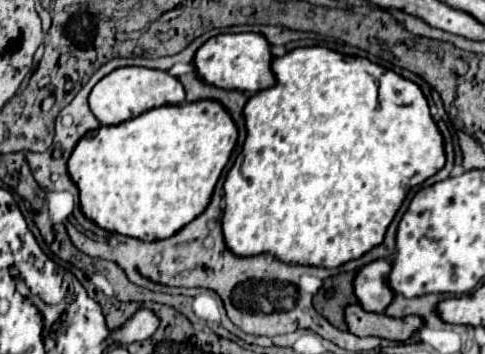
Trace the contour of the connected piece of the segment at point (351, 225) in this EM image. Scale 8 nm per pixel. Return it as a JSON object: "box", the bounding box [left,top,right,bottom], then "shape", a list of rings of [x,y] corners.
{"box":[195,33,445,267],"shape":[[[225,33],[225,35],[217,35],[211,37],[197,53],[195,53],[195,69],[201,75],[201,79],[209,85],[221,87],[221,89],[237,89],[243,93],[257,93],[253,95],[247,105],[245,105],[245,125],[247,125],[247,139],[243,145],[243,153],[241,153],[241,167],[237,171],[237,161],[235,165],[229,169],[227,177],[225,177],[225,211],[223,211],[223,235],[225,235],[225,243],[227,247],[237,253],[237,255],[261,255],[261,253],[271,253],[277,259],[281,259],[283,263],[297,263],[297,265],[317,265],[317,267],[339,267],[347,261],[359,259],[361,255],[365,255],[369,249],[377,247],[383,243],[385,231],[389,227],[389,223],[393,221],[395,213],[399,211],[399,207],[403,205],[407,193],[411,187],[423,183],[425,179],[429,179],[431,175],[435,175],[437,171],[443,169],[445,165],[445,141],[443,135],[437,127],[437,123],[433,121],[431,113],[429,113],[429,103],[421,91],[421,87],[409,79],[403,79],[401,75],[397,75],[391,69],[385,69],[377,63],[371,63],[365,57],[345,57],[337,51],[331,51],[327,47],[303,47],[303,49],[293,49],[283,57],[277,57],[273,61],[273,69],[271,69],[271,45],[269,41],[259,35],[259,33]]]}

